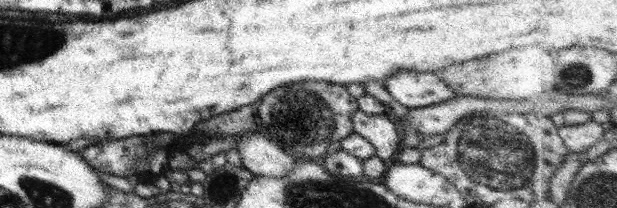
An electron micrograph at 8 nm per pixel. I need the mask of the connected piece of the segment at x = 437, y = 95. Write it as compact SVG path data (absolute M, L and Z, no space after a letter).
M397 71L381 83L397 103L409 109L432 106L459 96L454 95L433 72Z

